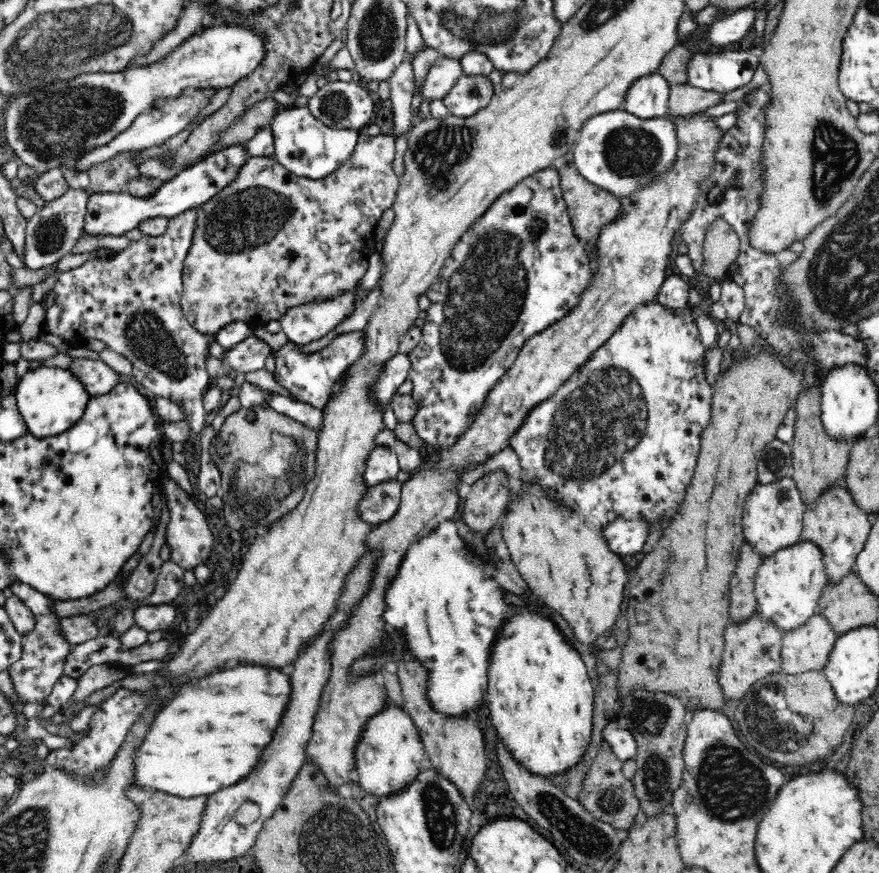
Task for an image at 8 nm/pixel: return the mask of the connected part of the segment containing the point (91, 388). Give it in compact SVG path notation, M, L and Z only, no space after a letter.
M76 358L70 369L78 375L78 379L86 385L91 396L104 395L120 384L121 374L116 372L102 359L91 360Z

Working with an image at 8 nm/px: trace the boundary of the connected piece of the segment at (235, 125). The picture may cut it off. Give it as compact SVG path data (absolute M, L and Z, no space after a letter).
M271 98L259 100L246 107L230 126L226 126L226 130L218 132L215 143L196 161L204 160L230 146L245 144L259 128L264 126L268 128L280 110L282 110L282 105Z

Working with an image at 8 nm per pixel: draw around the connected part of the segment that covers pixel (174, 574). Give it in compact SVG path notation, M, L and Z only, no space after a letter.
M172 560L163 562L155 582L154 592L145 599L145 602L136 602L136 609L179 602L182 588L185 586L182 579L184 571Z

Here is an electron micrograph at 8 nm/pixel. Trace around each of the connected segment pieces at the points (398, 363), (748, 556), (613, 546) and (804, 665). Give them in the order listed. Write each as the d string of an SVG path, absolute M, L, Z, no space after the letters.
M396 354L386 362L384 372L380 374L380 380L370 388L372 397L384 403L384 424L388 429L396 428L397 420L390 406L390 397L397 392L398 387L408 379L411 360L408 355Z
M744 541L739 548L736 568L731 574L729 590L729 613L732 621L741 621L754 615L757 608L755 574L763 563L763 556L752 544Z
M644 515L615 518L604 528L610 550L620 556L642 551L650 536L651 523Z
M815 610L804 624L782 631L781 670L793 675L821 670L837 635L822 612Z

